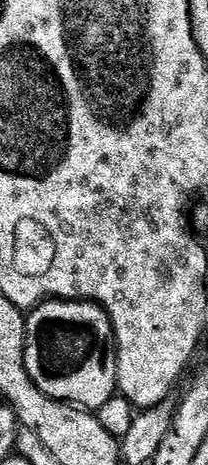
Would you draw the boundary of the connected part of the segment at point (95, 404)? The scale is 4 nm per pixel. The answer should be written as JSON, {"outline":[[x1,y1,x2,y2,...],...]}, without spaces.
{"outline":[[48,299,30,308,26,321,25,369,41,393,92,413,116,398,115,334,103,307,86,299]]}

